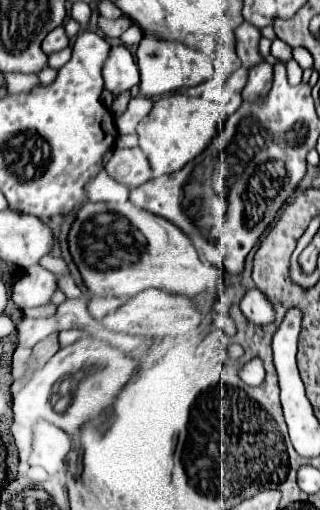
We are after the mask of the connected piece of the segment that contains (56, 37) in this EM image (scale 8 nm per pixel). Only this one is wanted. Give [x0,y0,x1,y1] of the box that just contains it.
[43,26,69,54]

